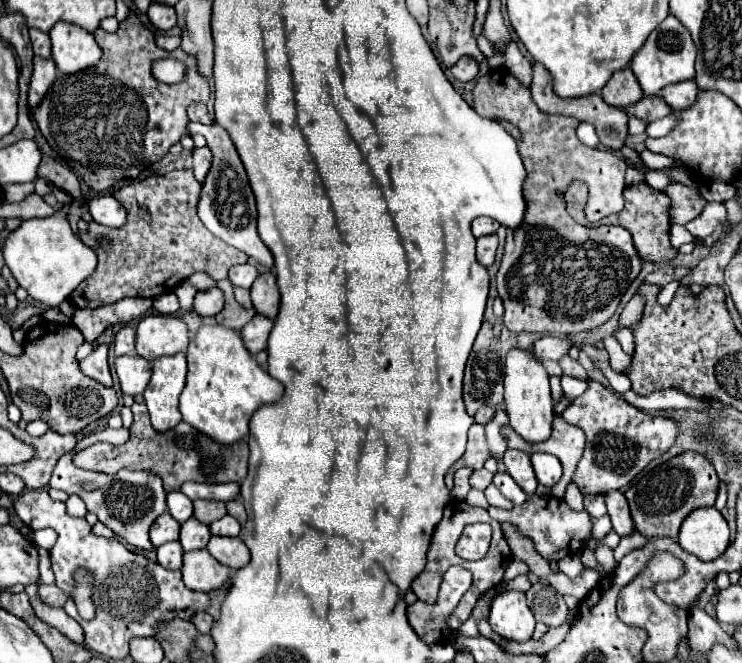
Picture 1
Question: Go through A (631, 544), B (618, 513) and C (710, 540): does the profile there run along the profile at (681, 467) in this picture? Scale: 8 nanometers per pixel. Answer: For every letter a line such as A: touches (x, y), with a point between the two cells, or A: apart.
A: touches (641, 533)
B: touches (629, 511)
C: touches (686, 518)

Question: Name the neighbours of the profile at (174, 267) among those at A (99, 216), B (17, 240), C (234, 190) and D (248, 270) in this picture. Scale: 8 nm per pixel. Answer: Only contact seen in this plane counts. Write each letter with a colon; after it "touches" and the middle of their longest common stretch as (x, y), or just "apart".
A: touches (125, 210)
B: touches (95, 267)
C: touches (212, 232)
D: touches (236, 264)

